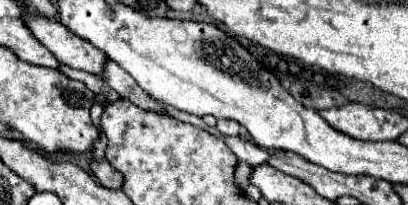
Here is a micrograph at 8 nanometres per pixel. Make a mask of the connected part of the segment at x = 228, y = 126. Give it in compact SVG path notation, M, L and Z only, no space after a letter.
M219 119L219 121L217 121L217 129L219 129L223 135L239 135L241 125L239 125L237 121L231 121L231 119Z

